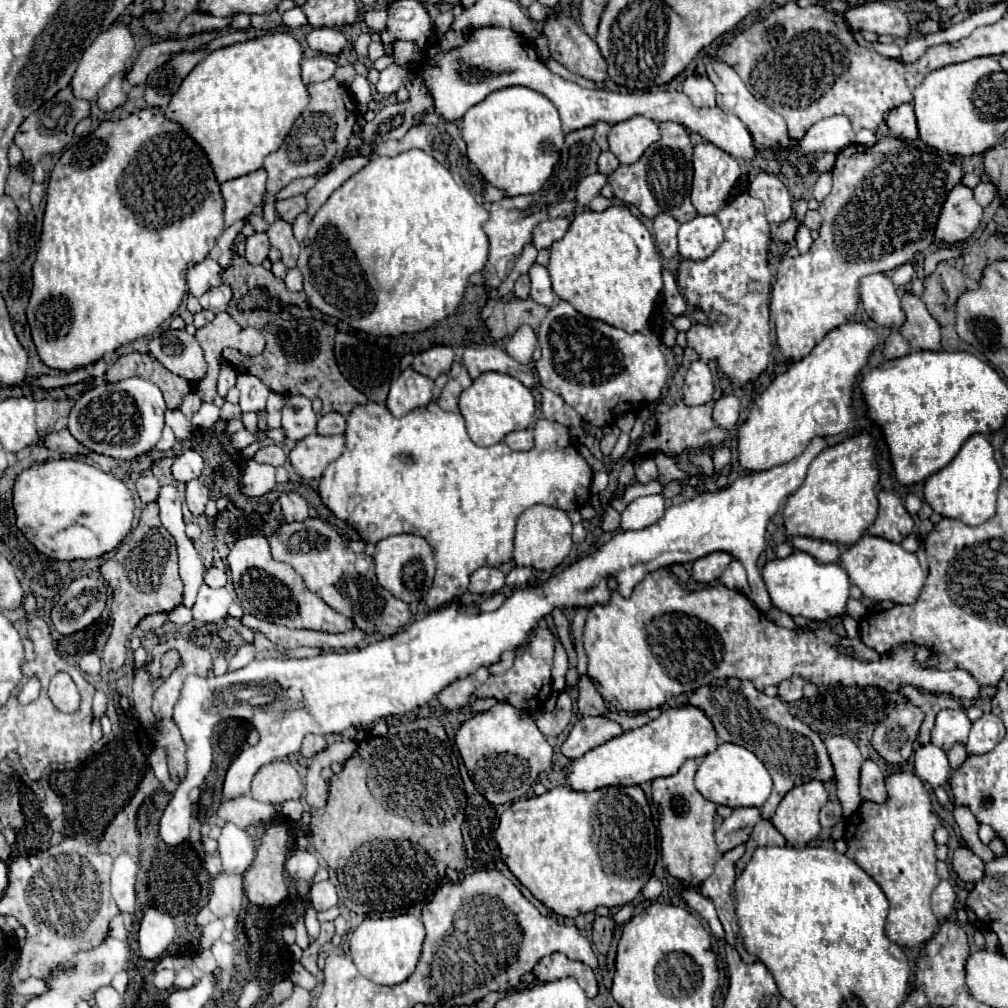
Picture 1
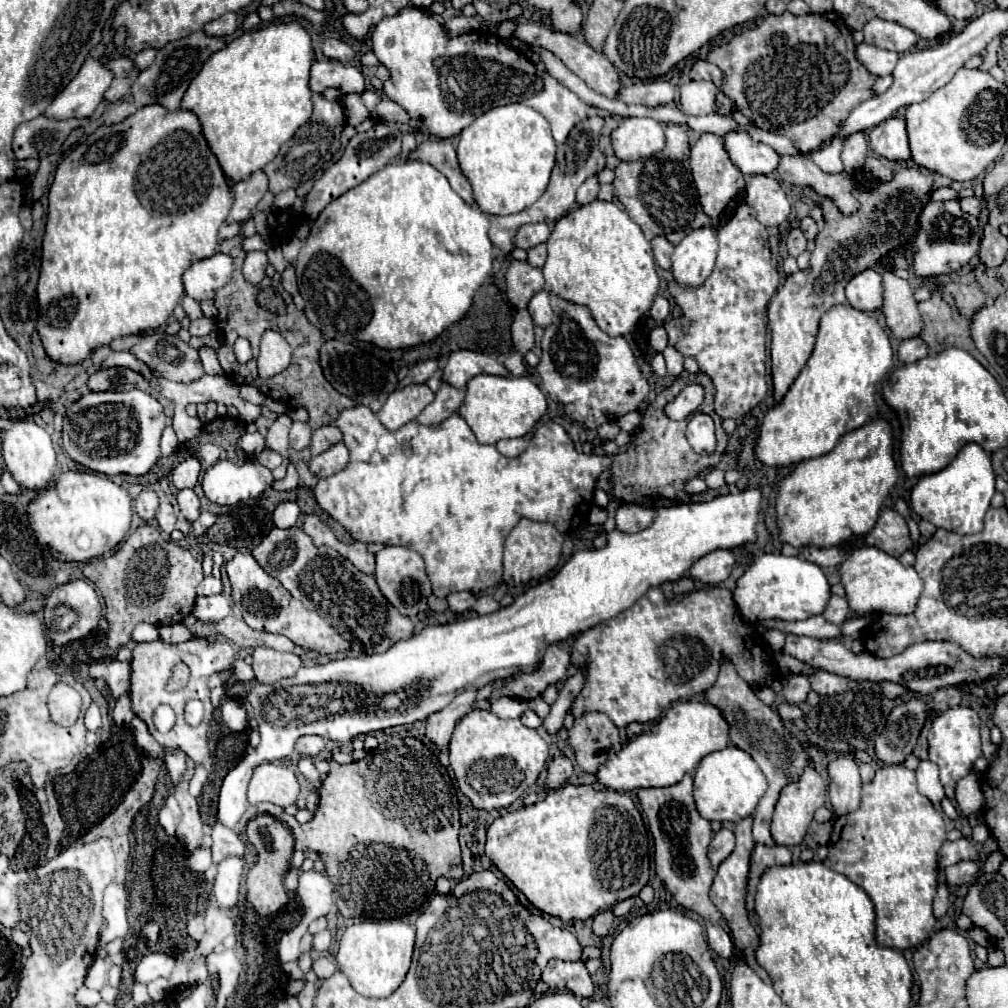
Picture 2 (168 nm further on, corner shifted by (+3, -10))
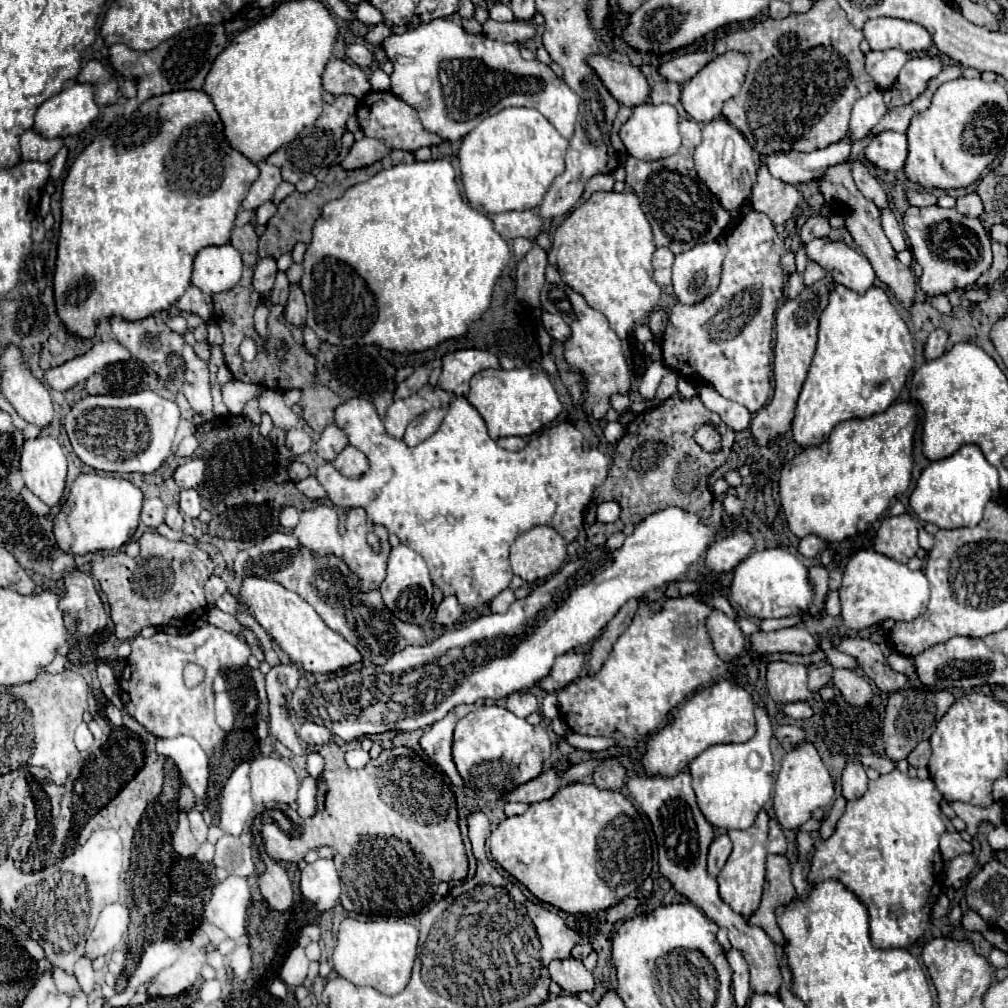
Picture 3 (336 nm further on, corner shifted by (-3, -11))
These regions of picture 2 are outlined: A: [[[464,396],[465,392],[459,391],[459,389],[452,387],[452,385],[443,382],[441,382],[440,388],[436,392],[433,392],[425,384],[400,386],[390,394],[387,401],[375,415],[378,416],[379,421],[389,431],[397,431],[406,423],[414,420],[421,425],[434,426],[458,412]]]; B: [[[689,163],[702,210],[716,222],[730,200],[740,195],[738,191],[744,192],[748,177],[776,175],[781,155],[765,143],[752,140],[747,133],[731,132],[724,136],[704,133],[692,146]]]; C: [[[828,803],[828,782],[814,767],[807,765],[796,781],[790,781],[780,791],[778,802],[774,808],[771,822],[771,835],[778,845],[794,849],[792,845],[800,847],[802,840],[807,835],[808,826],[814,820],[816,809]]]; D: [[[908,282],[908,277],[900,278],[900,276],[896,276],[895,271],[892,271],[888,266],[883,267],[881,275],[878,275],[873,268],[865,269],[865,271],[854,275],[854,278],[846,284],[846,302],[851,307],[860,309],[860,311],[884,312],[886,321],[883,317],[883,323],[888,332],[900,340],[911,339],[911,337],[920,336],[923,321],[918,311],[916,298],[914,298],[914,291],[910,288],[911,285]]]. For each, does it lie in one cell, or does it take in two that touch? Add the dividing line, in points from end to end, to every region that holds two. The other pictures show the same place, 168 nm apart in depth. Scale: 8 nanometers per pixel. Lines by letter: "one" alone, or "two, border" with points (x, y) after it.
A: two, border (435, 392), (433, 399), (415, 419)
B: two, border (723, 136), (725, 150), (729, 158), (747, 177)
C: one
D: two, border (881, 275), (882, 303), (880, 310)

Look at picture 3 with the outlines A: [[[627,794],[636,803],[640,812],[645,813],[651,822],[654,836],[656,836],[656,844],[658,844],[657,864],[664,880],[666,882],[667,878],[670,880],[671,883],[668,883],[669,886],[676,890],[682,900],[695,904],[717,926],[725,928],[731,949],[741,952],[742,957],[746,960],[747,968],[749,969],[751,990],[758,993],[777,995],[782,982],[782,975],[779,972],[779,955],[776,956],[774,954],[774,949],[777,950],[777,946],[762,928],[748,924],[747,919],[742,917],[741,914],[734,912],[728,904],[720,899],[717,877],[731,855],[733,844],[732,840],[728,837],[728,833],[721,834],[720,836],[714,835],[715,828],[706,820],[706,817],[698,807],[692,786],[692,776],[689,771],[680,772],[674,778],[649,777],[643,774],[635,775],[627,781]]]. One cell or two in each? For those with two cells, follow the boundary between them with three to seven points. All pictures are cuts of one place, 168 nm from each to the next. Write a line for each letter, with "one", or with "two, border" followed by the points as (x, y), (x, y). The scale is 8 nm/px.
A: two, border (715, 836), (708, 847), (706, 868), (716, 878)

